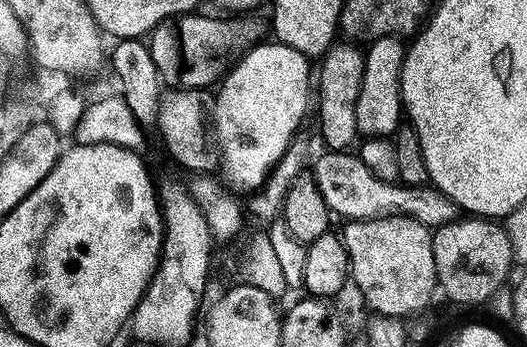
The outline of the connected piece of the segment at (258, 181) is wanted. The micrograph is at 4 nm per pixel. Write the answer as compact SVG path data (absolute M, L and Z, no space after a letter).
M268 40L249 50L229 70L228 77L219 83L220 95L214 98L216 138L220 141L219 161L222 163L222 171L224 170L223 177L230 178L236 189L259 191L297 137L296 129L308 110L308 65L310 59L306 54L284 46L281 42Z

